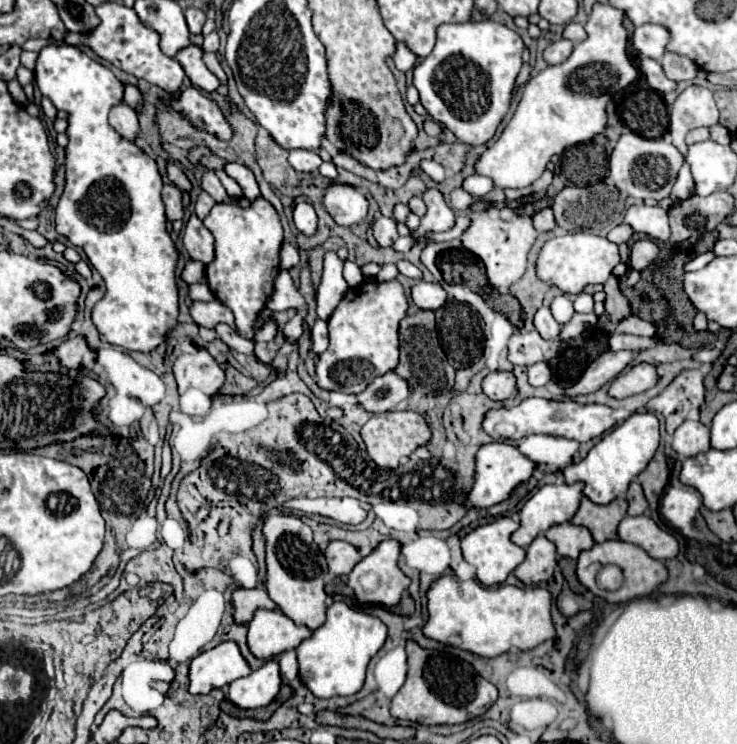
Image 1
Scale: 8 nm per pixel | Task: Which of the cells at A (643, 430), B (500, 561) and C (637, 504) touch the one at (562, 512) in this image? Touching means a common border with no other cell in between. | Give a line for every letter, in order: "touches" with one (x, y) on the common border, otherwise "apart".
A: touches (574, 483)
B: touches (513, 532)
C: apart

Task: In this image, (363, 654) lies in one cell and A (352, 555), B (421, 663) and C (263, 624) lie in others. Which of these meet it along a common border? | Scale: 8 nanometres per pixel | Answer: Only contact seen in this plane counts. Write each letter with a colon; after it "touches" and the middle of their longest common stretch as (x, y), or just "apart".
A: apart
B: apart
C: touches (303, 640)

